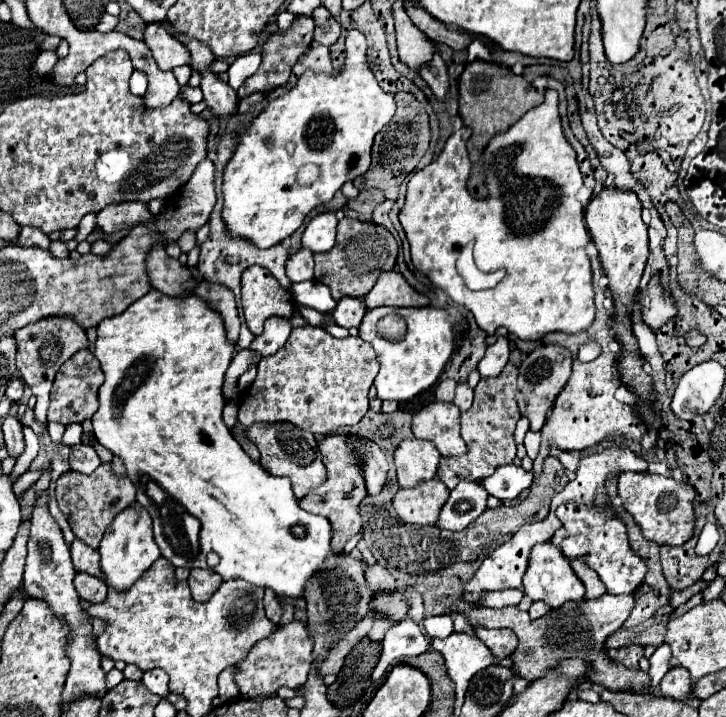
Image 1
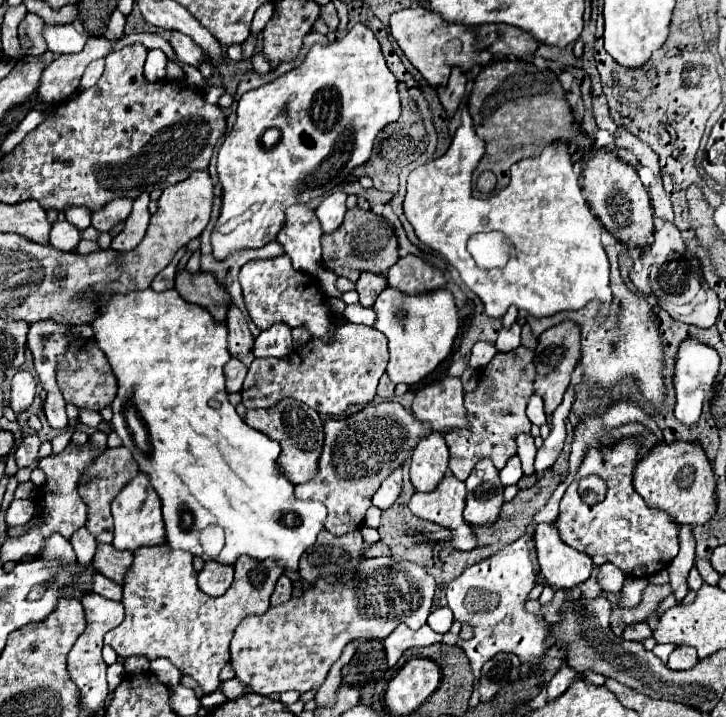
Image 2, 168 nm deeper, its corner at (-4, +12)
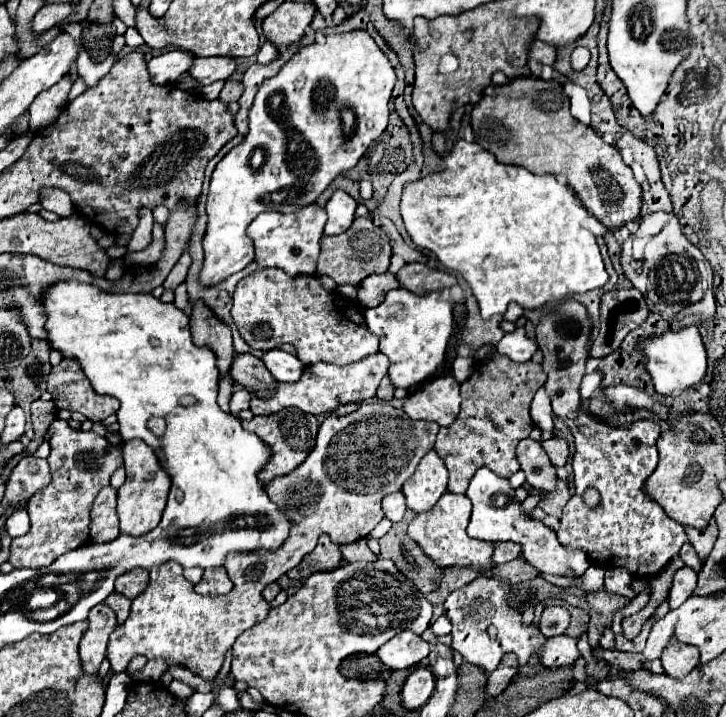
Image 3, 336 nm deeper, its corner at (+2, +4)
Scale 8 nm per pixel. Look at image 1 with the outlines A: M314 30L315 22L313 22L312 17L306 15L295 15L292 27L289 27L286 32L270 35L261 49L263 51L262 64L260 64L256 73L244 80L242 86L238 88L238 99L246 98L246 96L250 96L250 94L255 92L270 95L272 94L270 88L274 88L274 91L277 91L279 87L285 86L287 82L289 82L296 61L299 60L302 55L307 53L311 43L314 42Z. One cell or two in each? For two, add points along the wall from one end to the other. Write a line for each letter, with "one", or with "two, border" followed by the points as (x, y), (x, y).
A: one

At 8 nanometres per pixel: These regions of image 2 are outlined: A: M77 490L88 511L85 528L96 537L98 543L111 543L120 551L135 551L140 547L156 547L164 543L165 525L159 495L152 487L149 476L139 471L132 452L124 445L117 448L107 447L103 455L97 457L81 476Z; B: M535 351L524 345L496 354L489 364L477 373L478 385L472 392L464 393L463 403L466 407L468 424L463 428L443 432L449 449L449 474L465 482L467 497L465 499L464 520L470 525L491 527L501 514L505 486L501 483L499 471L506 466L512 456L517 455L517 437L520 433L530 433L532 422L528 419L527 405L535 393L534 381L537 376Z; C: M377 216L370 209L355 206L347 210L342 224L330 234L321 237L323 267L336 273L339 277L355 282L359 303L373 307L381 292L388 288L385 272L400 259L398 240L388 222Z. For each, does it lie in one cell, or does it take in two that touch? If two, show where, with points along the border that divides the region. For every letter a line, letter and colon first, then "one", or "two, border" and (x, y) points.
A: two, border (139, 471), (120, 489), (110, 504), (112, 517), (111, 543)
B: two, border (498, 471), (488, 458), (483, 458), (471, 470), (465, 481)
C: two, border (384, 275), (367, 271), (355, 282)

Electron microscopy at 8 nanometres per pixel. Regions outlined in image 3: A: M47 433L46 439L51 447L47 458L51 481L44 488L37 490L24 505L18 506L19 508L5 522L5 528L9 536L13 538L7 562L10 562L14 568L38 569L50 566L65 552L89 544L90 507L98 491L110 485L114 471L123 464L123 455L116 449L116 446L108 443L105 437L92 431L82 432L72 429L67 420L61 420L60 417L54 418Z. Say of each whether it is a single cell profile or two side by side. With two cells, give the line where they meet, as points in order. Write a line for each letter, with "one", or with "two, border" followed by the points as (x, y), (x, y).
A: two, border (24, 505), (29, 517), (30, 528), (23, 535), (16, 536), (13, 539)

